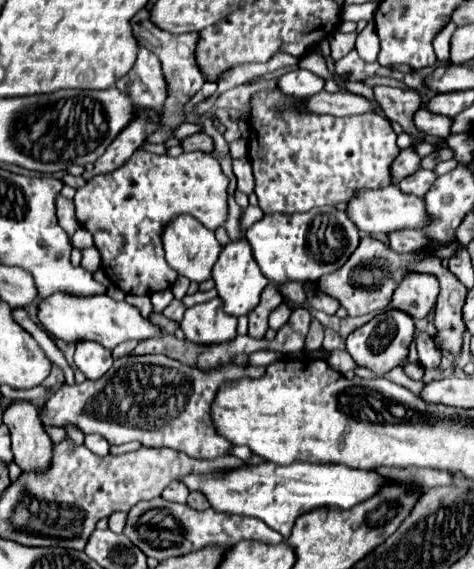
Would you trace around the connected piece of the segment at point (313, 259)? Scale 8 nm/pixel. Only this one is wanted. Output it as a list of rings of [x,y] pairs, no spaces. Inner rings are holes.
[[[331,206],[313,208],[303,214],[291,216],[263,216],[247,230],[247,242],[251,242],[251,250],[255,262],[259,264],[263,276],[281,286],[285,282],[317,282],[323,274],[335,272],[359,246],[359,230],[347,218],[345,212],[335,210]]]

